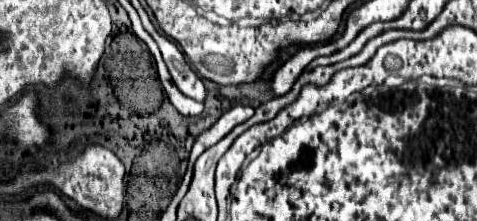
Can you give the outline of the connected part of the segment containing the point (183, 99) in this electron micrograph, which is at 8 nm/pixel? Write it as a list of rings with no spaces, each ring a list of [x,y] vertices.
[[[166,74],[162,76],[162,86],[164,86],[164,92],[166,92],[168,100],[172,102],[172,106],[174,106],[182,116],[198,116],[198,114],[202,114],[204,104],[200,104],[200,102],[188,98],[188,96],[184,96],[184,94],[174,86],[174,82],[170,80],[170,76],[166,76]]]

